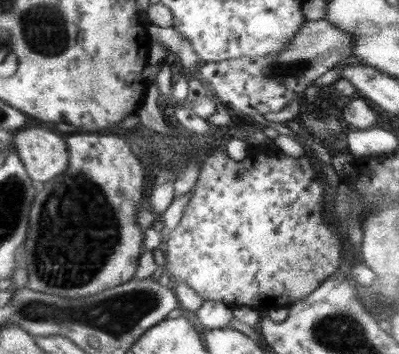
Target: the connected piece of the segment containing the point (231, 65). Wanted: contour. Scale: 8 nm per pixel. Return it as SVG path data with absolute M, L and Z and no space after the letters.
M325 19L318 21L304 21L303 26L296 31L294 38L283 48L283 52L275 56L247 58L239 57L219 62L201 63L197 79L201 79L207 88L216 91L214 97L233 111L253 115L253 113L266 114L279 111L290 101L295 101L303 95L307 87L313 84L318 77L335 67L337 63L351 56L354 39L351 34L344 32L342 29L333 27Z

